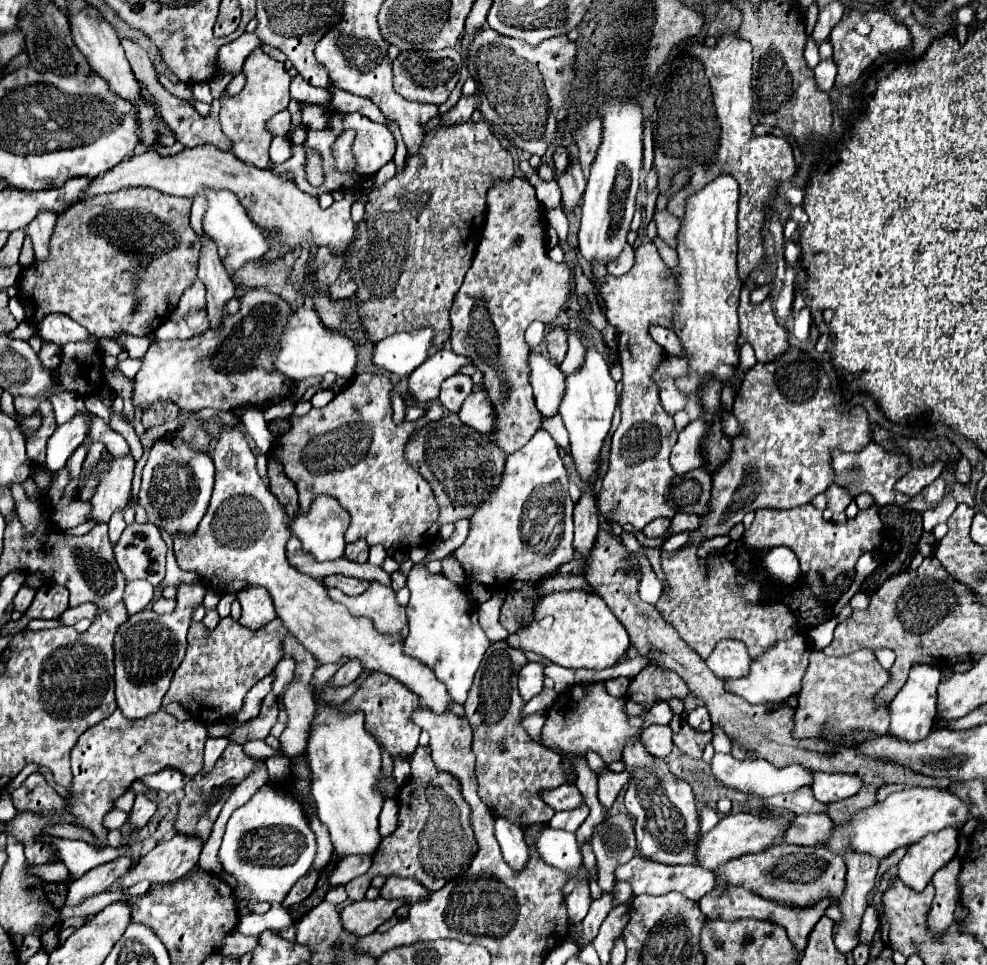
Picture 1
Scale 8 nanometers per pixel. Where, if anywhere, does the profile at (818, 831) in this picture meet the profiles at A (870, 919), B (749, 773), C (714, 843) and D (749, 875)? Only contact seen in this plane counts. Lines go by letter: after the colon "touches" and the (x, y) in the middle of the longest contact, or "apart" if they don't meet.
A: apart
B: apart
C: touches (784, 827)
D: touches (800, 845)

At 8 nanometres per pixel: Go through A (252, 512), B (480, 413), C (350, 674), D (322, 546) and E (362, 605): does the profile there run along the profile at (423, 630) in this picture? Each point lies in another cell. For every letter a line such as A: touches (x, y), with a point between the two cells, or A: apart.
A: touches (430, 669)
B: apart
C: apart
D: apart
E: touches (406, 615)

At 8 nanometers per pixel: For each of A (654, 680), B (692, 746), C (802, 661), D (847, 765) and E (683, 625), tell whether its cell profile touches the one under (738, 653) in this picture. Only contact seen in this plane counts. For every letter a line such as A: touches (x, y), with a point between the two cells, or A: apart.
A: apart
B: apart
C: touches (743, 675)
D: touches (711, 672)
E: touches (731, 638)

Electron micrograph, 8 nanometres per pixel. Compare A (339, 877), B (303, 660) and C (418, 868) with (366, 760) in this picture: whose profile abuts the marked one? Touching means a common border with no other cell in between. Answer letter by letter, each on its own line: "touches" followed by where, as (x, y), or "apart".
A: touches (356, 855)
B: touches (310, 730)
C: touches (378, 849)

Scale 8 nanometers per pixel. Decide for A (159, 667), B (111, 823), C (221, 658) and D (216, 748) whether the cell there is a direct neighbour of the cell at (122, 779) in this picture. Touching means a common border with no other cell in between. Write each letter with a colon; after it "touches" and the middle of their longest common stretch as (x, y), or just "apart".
A: touches (136, 720)
B: touches (103, 819)
C: touches (198, 720)
D: touches (203, 753)

